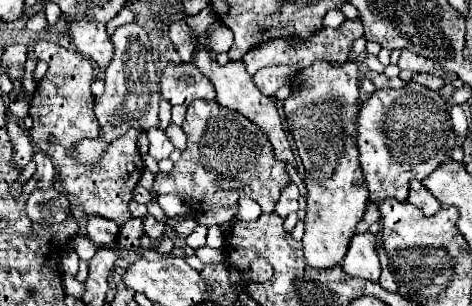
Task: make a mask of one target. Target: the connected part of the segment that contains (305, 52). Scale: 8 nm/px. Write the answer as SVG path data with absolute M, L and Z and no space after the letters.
M345 19L340 28L324 28L322 32L314 32L314 36L310 36L310 40L298 40L298 44L290 44L290 40L268 40L262 42L258 48L252 48L250 52L246 52L246 56L242 58L246 64L248 74L254 74L256 70L264 68L264 66L292 66L292 68L306 68L318 60L328 60L328 62L346 62L352 54L352 44L354 40L364 35L364 29L361 20Z

